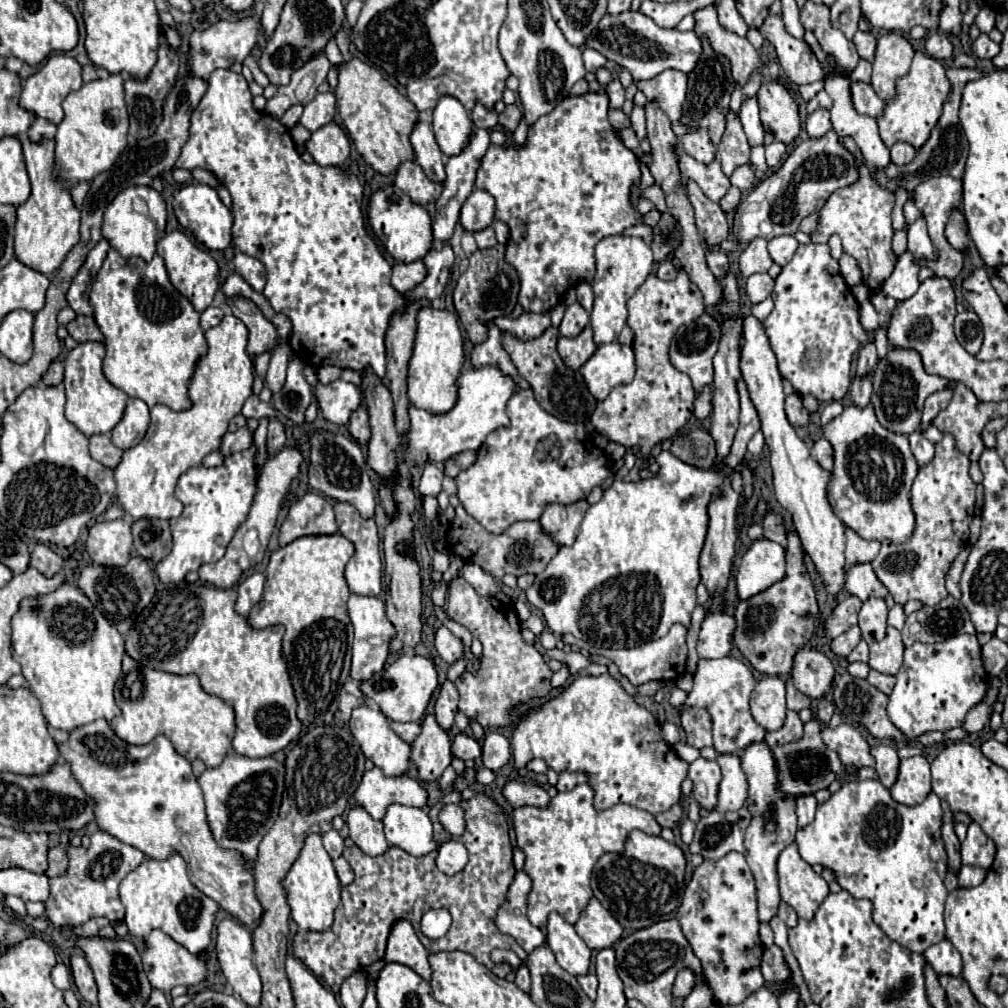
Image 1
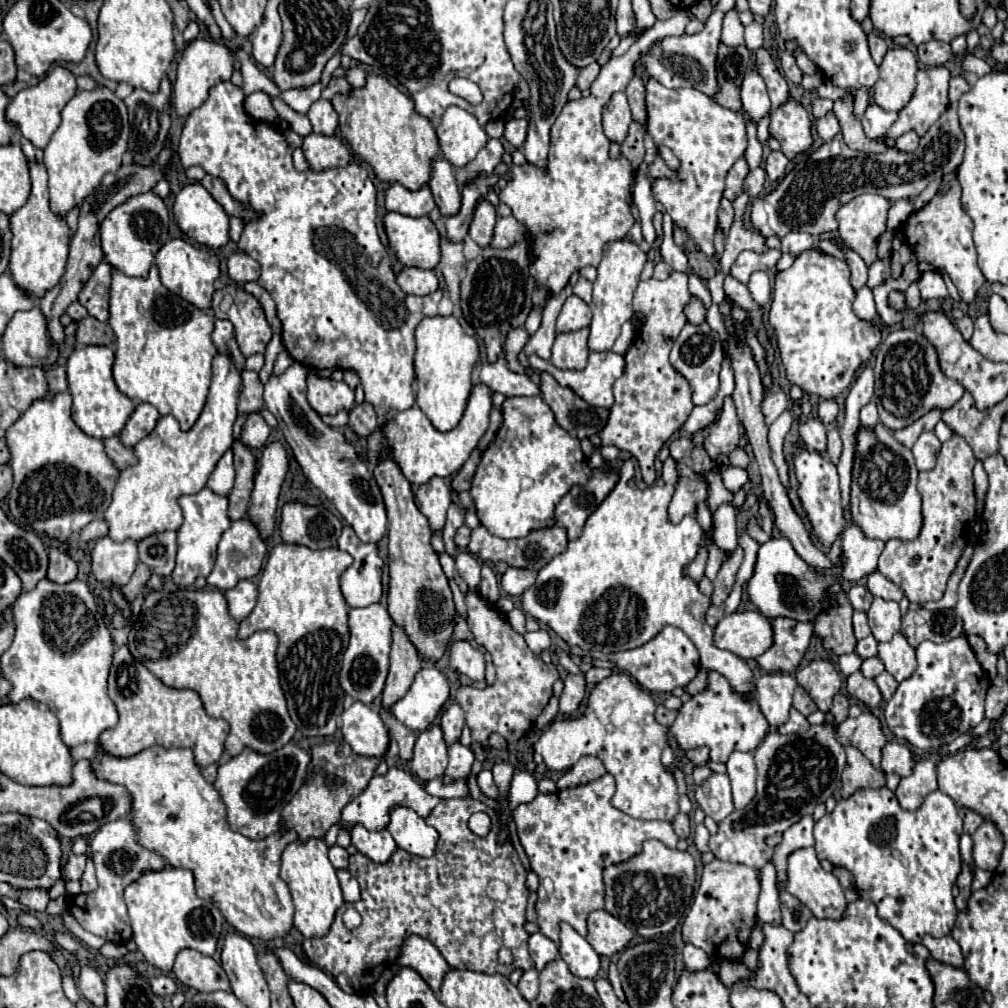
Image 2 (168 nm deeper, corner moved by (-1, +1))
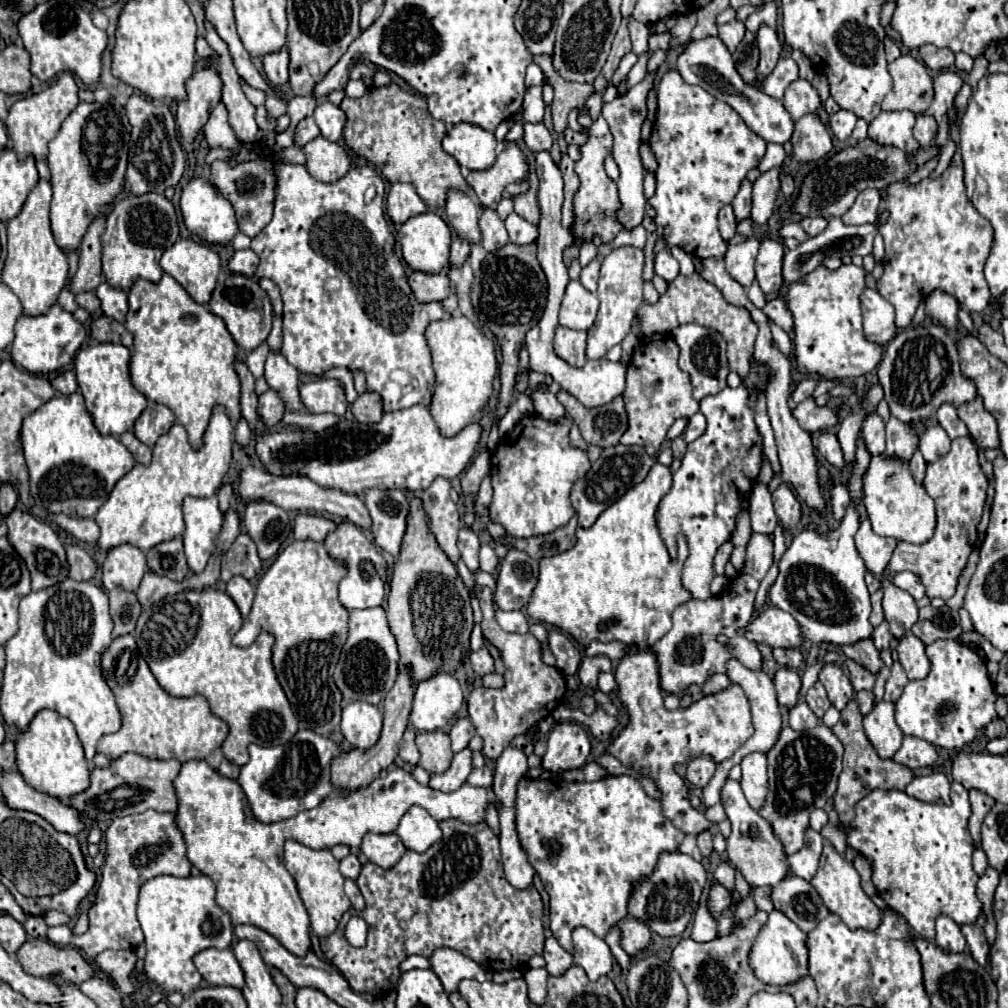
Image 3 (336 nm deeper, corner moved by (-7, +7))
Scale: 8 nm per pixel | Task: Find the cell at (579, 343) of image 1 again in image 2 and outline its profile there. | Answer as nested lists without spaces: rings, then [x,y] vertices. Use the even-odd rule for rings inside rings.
[[[588,329],[558,333],[554,347],[552,347],[552,365],[558,369],[572,369],[582,371],[588,359]]]

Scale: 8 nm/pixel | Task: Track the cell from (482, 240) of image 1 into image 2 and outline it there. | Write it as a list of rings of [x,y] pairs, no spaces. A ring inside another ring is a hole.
[[[500,217],[496,221],[492,245],[500,247],[500,249],[506,249],[506,247],[512,247],[518,241],[524,241],[526,235],[528,235],[528,231],[526,231],[524,223],[520,223],[514,217]]]

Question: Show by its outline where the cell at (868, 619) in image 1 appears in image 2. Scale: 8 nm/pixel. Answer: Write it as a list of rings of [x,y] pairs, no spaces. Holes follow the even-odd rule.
[[[874,599],[868,609],[868,621],[876,641],[890,641],[900,631],[902,613],[896,601]]]

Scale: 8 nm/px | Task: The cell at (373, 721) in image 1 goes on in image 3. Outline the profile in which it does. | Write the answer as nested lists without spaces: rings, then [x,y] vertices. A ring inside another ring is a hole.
[[[354,701],[344,707],[340,727],[352,747],[370,749],[382,733],[382,711],[366,701]]]

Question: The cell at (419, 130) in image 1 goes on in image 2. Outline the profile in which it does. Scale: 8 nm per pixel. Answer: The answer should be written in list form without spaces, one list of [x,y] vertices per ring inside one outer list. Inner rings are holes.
[[[438,157],[432,165],[432,179],[430,179],[430,191],[434,195],[434,201],[440,209],[440,215],[450,217],[458,213],[462,195],[460,195],[460,187],[456,183],[456,177],[452,175],[452,165]]]

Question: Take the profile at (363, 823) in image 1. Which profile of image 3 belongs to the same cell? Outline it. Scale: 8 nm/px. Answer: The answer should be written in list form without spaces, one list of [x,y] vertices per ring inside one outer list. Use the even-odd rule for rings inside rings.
[[[366,833],[360,845],[362,853],[368,857],[368,861],[388,869],[392,865],[396,865],[396,861],[400,861],[400,857],[404,855],[406,847],[400,841],[400,837],[396,833]]]

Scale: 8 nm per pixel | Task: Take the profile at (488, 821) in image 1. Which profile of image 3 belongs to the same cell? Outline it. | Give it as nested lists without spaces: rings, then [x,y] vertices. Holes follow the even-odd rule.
[[[460,819],[440,821],[440,829],[444,831],[444,835],[440,841],[436,841],[436,845],[432,845],[432,849],[424,853],[408,849],[404,857],[390,869],[382,869],[370,861],[362,865],[358,887],[366,899],[366,909],[358,911],[358,915],[368,923],[368,941],[364,947],[350,947],[350,943],[344,937],[344,925],[352,917],[352,913],[356,913],[354,909],[350,909],[342,917],[338,929],[332,935],[320,941],[324,957],[346,977],[346,981],[354,991],[372,993],[376,997],[388,995],[390,989],[398,983],[400,977],[398,965],[410,955],[428,957],[428,953],[432,953],[432,949],[436,947],[452,947],[462,955],[470,957],[472,961],[484,965],[492,973],[522,969],[534,955],[542,953],[544,949],[542,897],[536,891],[536,887],[514,889],[506,881],[502,873],[504,867],[500,861],[500,845],[496,833],[484,821],[468,825],[462,823]]]

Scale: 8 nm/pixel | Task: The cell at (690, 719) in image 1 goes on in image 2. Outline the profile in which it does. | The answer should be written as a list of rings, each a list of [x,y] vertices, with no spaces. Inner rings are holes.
[[[698,747],[698,749],[692,749],[686,753],[688,761],[692,763],[692,767],[706,767],[706,763],[710,761],[710,755],[708,755],[708,747]]]

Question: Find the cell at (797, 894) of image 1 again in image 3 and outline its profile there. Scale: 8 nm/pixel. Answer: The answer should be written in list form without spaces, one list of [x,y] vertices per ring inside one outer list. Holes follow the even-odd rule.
[[[830,841],[824,843],[816,875],[810,881],[820,895],[823,903],[836,913],[850,929],[872,929],[872,925],[880,923],[880,909],[870,901],[870,897],[860,887],[860,875],[852,867],[852,863],[844,861],[844,857],[832,847]]]

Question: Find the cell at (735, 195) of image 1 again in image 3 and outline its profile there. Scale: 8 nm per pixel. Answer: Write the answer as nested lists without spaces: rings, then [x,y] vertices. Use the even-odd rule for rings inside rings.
[[[726,205],[720,209],[718,213],[718,225],[720,225],[720,233],[722,233],[722,239],[724,241],[730,241],[736,233],[736,215],[734,215],[734,209],[732,205]]]

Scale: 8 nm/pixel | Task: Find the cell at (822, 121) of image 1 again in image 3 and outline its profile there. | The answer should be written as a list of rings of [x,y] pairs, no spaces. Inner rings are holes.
[[[840,109],[838,113],[830,115],[830,129],[840,141],[846,141],[852,135],[854,125],[856,125],[856,115],[852,111]]]

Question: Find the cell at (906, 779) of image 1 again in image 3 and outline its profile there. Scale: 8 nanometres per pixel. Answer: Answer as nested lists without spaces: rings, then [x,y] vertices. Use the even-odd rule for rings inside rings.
[[[932,771],[930,775],[914,777],[912,783],[908,783],[906,793],[914,799],[926,801],[926,803],[948,803],[950,797],[950,781],[942,771]]]

